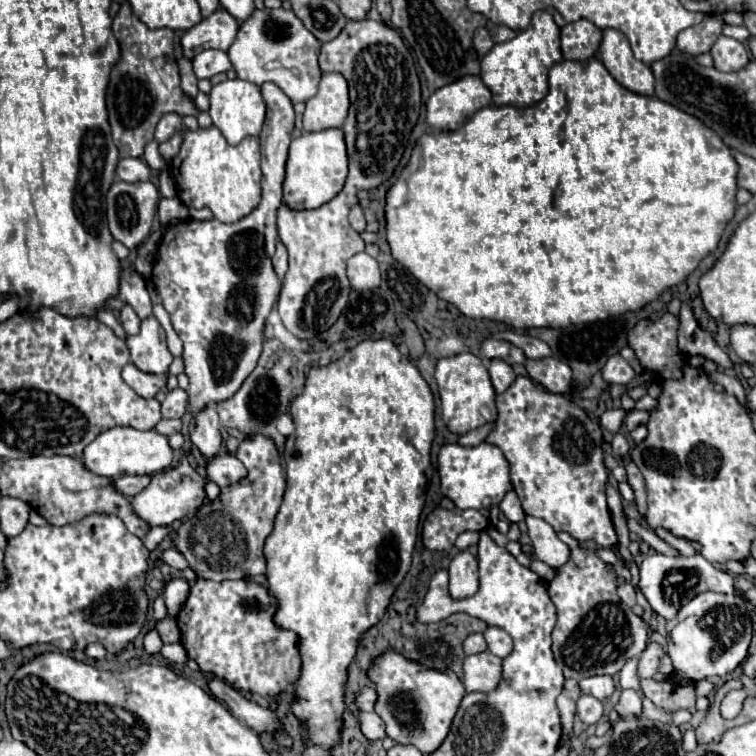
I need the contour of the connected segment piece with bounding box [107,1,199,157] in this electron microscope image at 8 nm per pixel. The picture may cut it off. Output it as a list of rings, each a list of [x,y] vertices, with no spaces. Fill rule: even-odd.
[[[125,1],[121,3],[121,9],[113,19],[113,33],[119,41],[121,57],[113,65],[109,75],[109,87],[107,87],[109,125],[115,147],[119,149],[119,157],[143,157],[143,149],[153,139],[153,131],[161,115],[173,111],[185,117],[185,115],[197,115],[199,109],[195,107],[195,101],[189,99],[181,89],[173,49],[175,33],[171,29],[165,27],[149,29]],[[161,87],[165,87],[167,93],[161,93]]]

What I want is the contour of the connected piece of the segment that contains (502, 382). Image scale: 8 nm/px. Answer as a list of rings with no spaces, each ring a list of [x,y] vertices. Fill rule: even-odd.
[[[489,361],[489,375],[495,393],[503,393],[515,381],[515,373],[505,361]]]

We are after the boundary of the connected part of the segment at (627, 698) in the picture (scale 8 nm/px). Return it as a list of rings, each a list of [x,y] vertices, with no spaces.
[[[631,689],[623,691],[617,711],[621,715],[641,715],[641,697],[637,697],[637,693]]]

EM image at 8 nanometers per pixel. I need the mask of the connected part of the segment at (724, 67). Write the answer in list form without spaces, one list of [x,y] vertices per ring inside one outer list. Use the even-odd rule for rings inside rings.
[[[721,35],[717,43],[711,47],[711,57],[715,63],[715,69],[719,71],[739,71],[749,61],[747,47],[731,37]]]

